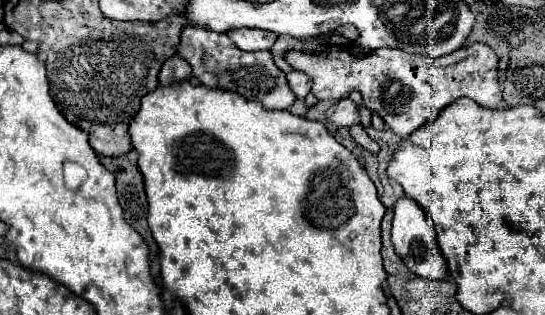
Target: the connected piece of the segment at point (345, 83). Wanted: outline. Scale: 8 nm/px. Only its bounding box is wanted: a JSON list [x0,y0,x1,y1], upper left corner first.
[286,43,502,139]

